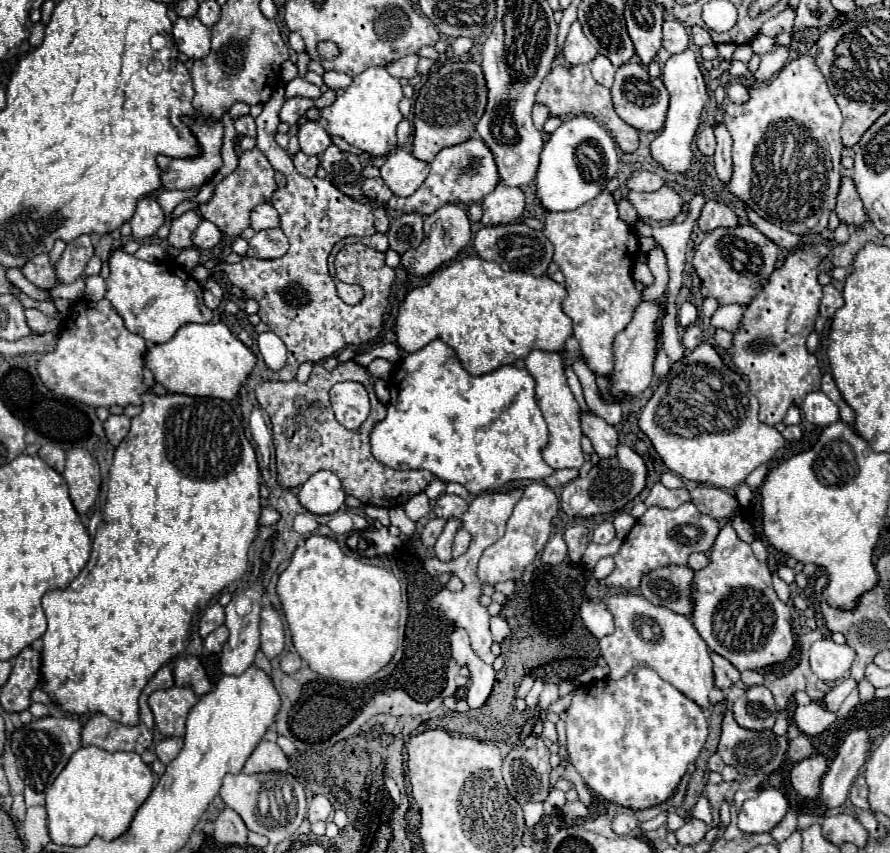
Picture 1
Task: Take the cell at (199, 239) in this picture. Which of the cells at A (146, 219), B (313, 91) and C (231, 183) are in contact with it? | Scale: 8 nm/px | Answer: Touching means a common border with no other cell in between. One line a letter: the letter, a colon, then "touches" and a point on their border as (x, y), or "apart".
A: apart
B: apart
C: touches (214, 224)

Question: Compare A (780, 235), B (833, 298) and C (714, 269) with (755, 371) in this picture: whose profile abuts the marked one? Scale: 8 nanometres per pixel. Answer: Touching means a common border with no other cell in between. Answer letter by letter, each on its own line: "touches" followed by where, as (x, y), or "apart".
A: touches (796, 247)
B: touches (819, 302)
C: touches (763, 286)

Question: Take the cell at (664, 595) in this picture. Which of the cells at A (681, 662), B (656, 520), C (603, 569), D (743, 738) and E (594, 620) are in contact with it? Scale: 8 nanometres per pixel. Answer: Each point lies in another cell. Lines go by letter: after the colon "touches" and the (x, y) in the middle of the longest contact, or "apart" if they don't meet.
A: touches (661, 605)
B: touches (658, 567)
C: apart
D: apart
E: apart

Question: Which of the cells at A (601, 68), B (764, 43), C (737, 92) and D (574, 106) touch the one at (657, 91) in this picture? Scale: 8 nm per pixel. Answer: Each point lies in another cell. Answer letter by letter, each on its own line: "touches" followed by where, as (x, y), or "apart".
A: touches (614, 78)
B: apart
C: apart
D: touches (618, 115)

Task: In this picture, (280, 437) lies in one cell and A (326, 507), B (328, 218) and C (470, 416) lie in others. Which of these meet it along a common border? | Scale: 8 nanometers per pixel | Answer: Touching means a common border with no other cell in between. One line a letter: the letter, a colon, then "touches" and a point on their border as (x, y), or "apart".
A: touches (329, 471)
B: touches (286, 380)
C: touches (386, 465)

